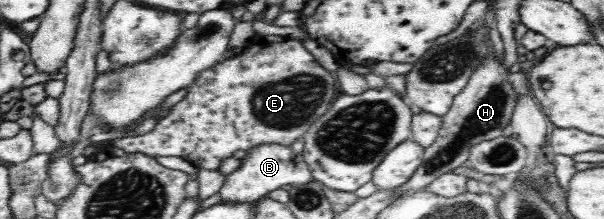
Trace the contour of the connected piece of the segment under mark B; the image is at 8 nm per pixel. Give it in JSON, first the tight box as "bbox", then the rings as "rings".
{"bbox":[220,144,314,201],"rings":[[[257,144],[245,150],[245,158],[240,162],[239,167],[224,176],[223,186],[220,188],[221,201],[252,201],[287,185],[314,180],[303,156],[297,156],[290,147],[281,144]]]}

